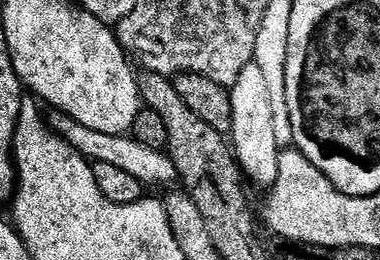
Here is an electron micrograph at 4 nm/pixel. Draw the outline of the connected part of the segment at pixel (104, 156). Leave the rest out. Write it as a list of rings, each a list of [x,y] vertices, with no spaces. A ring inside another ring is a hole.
[[[51,110],[47,114],[46,120],[50,130],[56,132],[60,138],[68,141],[74,149],[92,163],[117,166],[124,173],[132,175],[144,187],[150,187],[150,185],[156,187],[177,182],[178,171],[175,168],[175,163],[171,161],[169,154],[145,147],[130,135],[99,133],[94,129],[88,129],[87,126],[80,125],[78,121],[68,117],[62,111]]]

